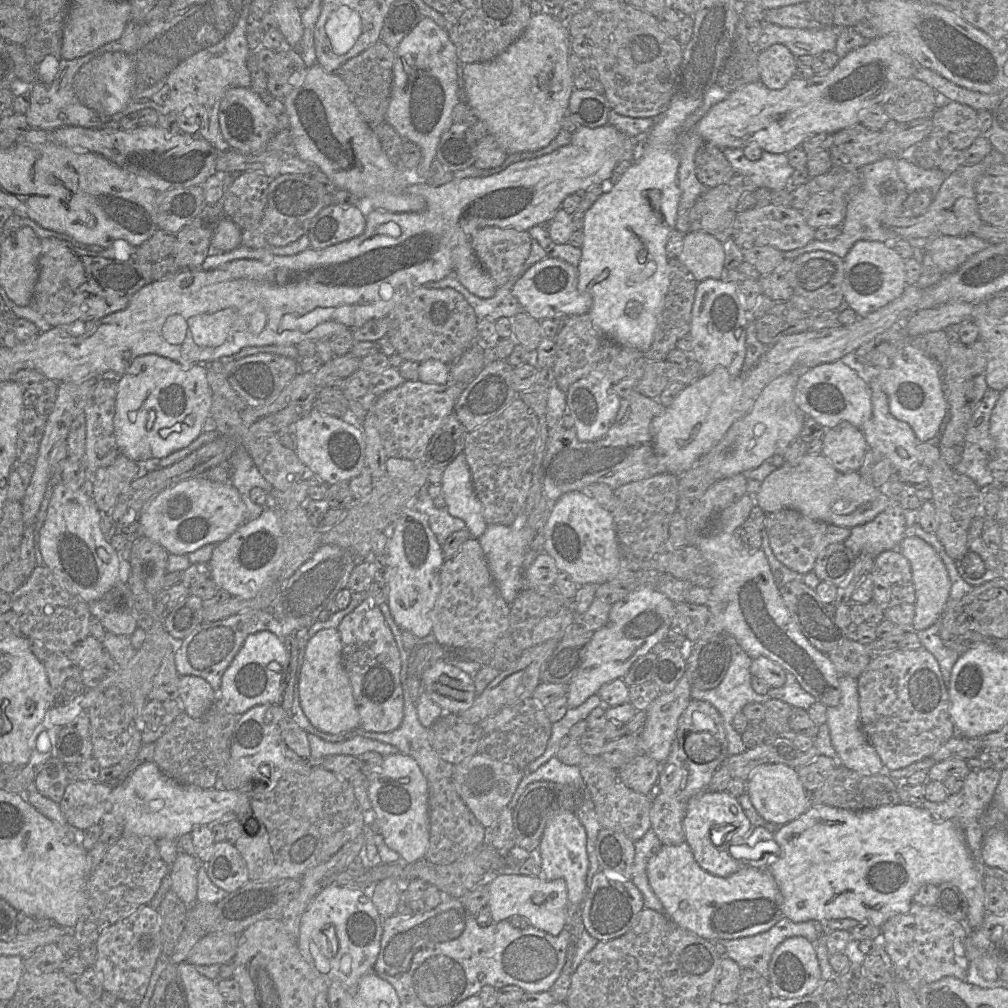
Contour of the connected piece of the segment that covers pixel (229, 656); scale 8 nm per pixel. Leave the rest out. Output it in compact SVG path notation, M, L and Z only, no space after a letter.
M266 609L248 610L213 622L202 622L180 641L174 651L175 667L180 676L197 676L205 679L218 693L224 672L242 647L246 637L258 631L274 633L283 643L280 622Z

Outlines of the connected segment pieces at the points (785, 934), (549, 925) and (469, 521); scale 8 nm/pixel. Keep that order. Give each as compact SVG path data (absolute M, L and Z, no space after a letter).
M783 917L777 924L775 924L769 930L759 933L757 935L753 935L749 937L741 937L731 940L715 941L715 942L721 942L726 948L726 956L737 962L737 964L742 969L744 968L754 969L761 976L768 979L769 962L777 946L789 937L794 937L794 936L805 937L810 942L813 942L816 945L815 946L816 956L821 970L821 979L822 982L824 982L834 977L833 969L829 964L829 952L824 942L825 931L834 931L834 930L849 931L854 926L856 926L857 923L858 921L852 918L831 919L826 922L811 920L811 921L796 923L789 920L786 917Z
M510 873L490 875L486 882L490 891L488 906L494 922L520 915L526 917L531 926L553 936L557 936L567 926L568 893L563 879L542 881L537 876Z
M463 452L444 468L440 485L446 511L462 519L471 536L478 539L488 525L482 515L481 503L475 495L471 472Z

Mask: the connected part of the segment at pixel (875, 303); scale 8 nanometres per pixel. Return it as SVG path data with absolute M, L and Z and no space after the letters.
M860 240L844 258L844 301L858 317L867 316L896 299L906 286L905 260L884 242Z

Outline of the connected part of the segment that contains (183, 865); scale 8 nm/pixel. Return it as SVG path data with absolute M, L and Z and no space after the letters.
M179 851L174 863L169 866L170 890L188 906L197 902L197 874L200 865L198 858Z

